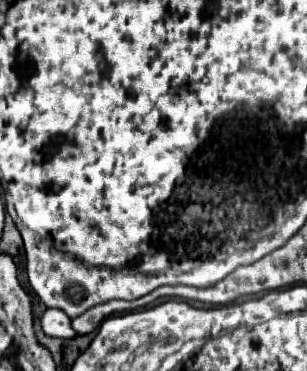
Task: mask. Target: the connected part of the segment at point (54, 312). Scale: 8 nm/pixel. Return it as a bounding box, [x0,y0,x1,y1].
[41,309,76,339]

